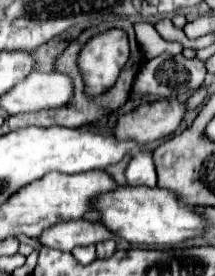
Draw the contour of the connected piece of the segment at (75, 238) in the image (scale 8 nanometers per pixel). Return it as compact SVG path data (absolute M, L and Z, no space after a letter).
M82 219L82 221L62 221L60 225L52 225L52 229L46 229L42 235L40 235L40 243L46 245L46 247L52 247L52 249L60 249L60 251L72 251L74 247L78 245L96 245L98 241L104 241L104 239L112 239L114 235L100 223L96 221L90 221L90 219Z

